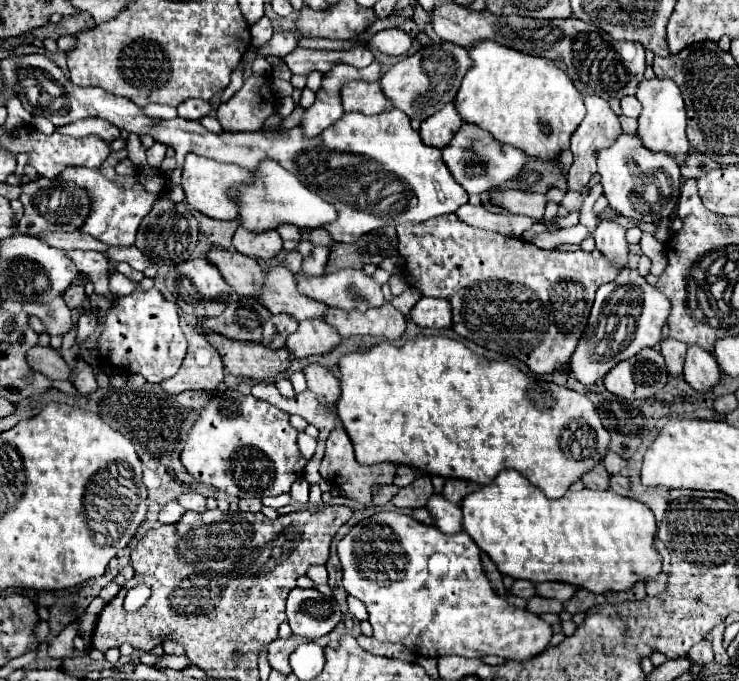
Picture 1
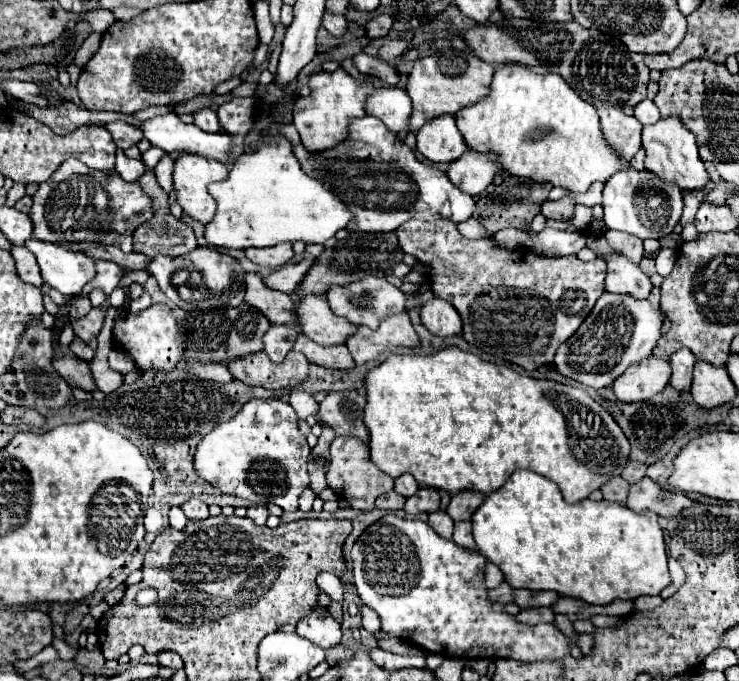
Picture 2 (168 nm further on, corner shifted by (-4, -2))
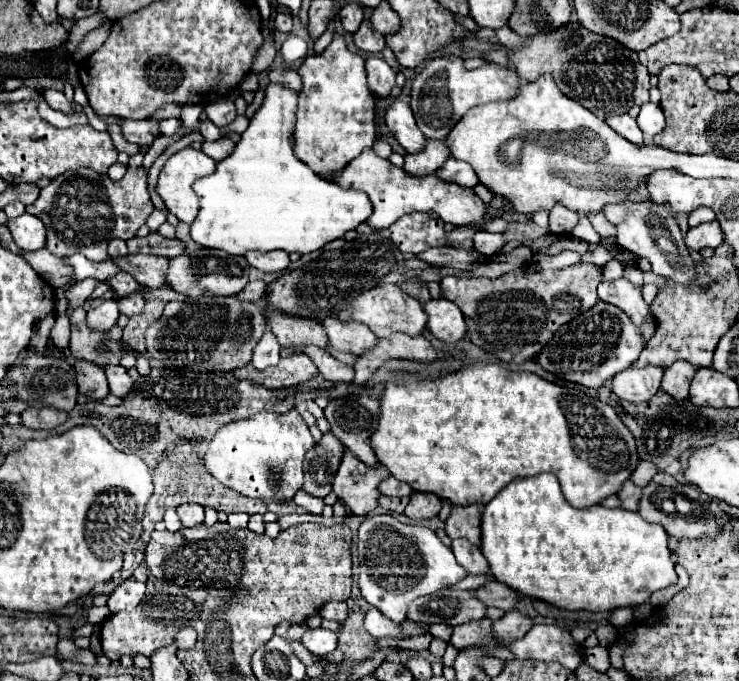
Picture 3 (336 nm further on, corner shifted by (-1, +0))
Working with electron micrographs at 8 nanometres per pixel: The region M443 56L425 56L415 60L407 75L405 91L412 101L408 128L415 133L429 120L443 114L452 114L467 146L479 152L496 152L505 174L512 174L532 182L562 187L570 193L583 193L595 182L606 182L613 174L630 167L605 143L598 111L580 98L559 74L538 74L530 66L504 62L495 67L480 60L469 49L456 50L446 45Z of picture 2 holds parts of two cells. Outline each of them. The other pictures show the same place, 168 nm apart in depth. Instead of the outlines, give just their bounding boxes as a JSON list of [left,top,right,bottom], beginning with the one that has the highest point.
[[405,45,494,133],[454,62,630,193]]

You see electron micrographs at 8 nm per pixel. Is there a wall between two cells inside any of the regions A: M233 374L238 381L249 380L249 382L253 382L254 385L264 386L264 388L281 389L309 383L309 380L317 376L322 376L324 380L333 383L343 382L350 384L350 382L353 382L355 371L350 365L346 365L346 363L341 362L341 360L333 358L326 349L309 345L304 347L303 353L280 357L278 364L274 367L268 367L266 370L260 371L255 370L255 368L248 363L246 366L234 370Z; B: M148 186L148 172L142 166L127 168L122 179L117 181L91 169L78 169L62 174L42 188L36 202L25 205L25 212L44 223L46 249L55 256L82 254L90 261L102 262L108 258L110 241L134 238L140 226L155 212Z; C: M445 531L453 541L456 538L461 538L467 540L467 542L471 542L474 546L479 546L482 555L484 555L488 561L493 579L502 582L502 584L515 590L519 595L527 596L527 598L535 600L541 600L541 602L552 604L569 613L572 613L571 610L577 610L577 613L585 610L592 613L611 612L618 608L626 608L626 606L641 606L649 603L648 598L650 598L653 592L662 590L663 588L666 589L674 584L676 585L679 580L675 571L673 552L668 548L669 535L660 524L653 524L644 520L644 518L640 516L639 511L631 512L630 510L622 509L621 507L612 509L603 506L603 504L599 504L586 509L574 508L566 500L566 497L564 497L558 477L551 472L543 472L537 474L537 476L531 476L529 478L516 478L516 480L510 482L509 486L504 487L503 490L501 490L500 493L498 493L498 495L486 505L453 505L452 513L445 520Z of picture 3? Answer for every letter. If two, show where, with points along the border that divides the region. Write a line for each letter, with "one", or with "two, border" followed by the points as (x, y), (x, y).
A: two, border (303, 353), (313, 361), (319, 375)
B: one
C: two, border (484, 505), (480, 518), (479, 546)

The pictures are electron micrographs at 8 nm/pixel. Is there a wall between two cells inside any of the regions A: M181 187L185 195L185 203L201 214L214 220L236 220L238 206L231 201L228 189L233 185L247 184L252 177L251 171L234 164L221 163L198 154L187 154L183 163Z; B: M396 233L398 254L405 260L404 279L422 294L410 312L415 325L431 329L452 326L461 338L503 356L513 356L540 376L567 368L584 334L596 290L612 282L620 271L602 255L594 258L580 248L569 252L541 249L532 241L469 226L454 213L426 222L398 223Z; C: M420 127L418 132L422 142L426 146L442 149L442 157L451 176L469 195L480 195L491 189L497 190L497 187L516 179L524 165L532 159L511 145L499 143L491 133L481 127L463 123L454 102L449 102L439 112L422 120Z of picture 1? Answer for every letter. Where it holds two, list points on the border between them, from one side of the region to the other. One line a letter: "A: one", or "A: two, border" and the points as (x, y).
A: one
B: two, border (422, 296), (443, 297), (451, 308), (452, 325)
C: two, border (463, 123), (448, 144), (441, 148)

